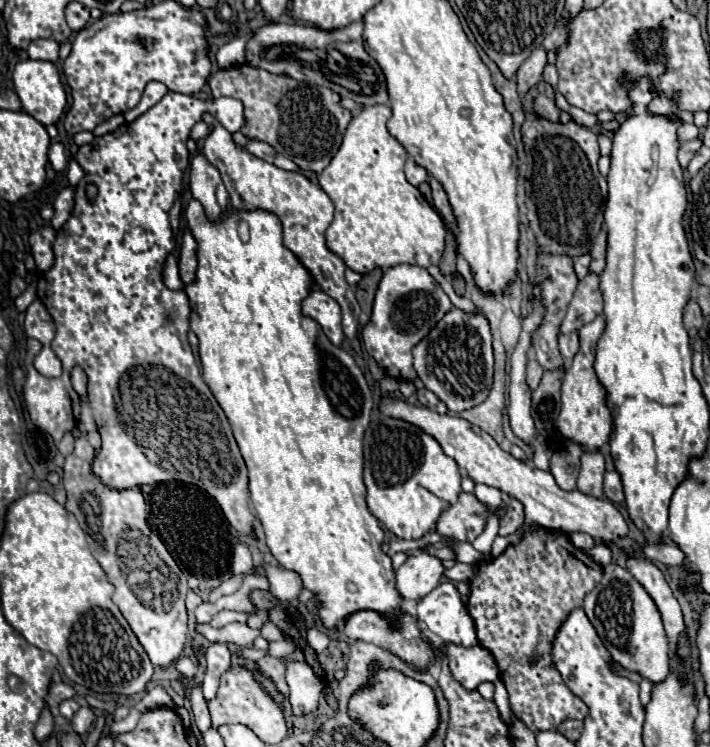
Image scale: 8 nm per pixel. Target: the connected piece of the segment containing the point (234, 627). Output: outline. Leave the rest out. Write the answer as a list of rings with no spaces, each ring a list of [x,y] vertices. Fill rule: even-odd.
[[[240,622],[222,626],[222,628],[210,628],[208,624],[204,624],[204,626],[196,624],[196,630],[198,630],[208,642],[238,644],[238,646],[250,644],[250,642],[254,642],[254,640],[260,636],[260,630],[252,630],[252,628],[248,628],[246,624],[240,624]]]

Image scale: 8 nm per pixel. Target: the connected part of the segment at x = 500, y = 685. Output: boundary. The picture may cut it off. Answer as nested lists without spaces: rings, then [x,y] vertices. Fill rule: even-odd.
[[[498,678],[498,680],[494,682],[494,686],[496,686],[496,690],[494,690],[494,702],[496,702],[496,706],[498,706],[500,714],[502,714],[502,720],[504,720],[506,724],[510,724],[510,706],[508,706],[508,692],[506,692],[506,688],[504,688],[504,682]]]

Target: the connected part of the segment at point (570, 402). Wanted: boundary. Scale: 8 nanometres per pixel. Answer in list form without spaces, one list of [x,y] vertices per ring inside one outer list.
[[[598,316],[594,322],[582,326],[578,330],[580,334],[580,350],[574,356],[570,368],[566,370],[562,378],[562,410],[556,418],[554,430],[558,438],[570,440],[580,444],[588,452],[600,450],[612,432],[612,416],[606,404],[606,392],[600,386],[596,372],[594,372],[594,358],[596,358],[596,344],[604,332],[604,316]]]

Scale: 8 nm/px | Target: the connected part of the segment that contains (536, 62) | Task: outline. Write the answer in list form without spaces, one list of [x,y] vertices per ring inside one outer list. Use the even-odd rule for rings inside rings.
[[[536,48],[530,58],[524,60],[524,64],[520,66],[516,80],[518,80],[518,94],[526,94],[532,86],[536,86],[542,80],[542,70],[548,64],[546,58],[546,50],[544,48]]]

